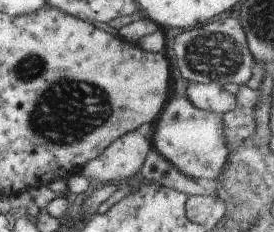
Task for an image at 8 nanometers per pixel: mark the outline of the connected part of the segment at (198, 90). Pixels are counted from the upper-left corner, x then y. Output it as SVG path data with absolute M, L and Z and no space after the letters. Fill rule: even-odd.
M188 82L185 88L185 96L193 107L203 111L212 111L217 115L230 112L238 106L235 97L220 90L221 85L216 83L204 85Z

